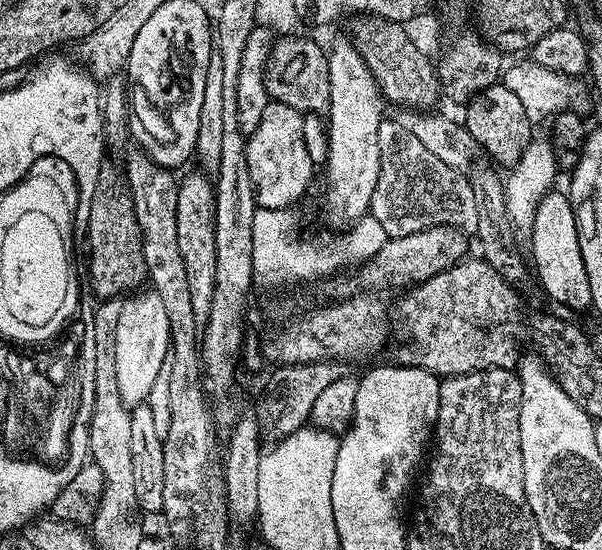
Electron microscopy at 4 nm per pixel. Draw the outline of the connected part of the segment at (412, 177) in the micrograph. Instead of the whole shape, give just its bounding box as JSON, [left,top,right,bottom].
[369,118,479,237]

